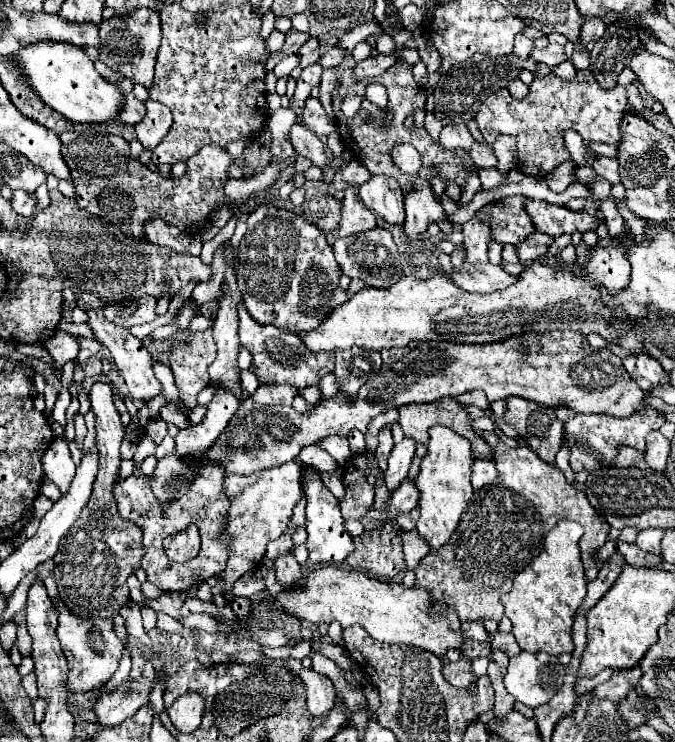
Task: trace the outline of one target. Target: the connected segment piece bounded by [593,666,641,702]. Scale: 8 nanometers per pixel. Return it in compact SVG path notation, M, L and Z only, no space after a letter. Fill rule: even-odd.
M637 666L635 668L629 668L629 670L623 670L617 676L613 676L609 682L597 686L593 690L593 694L597 698L609 698L613 702L619 702L621 698L625 698L625 694L629 692L631 686L637 686L639 676L641 676L641 670Z

